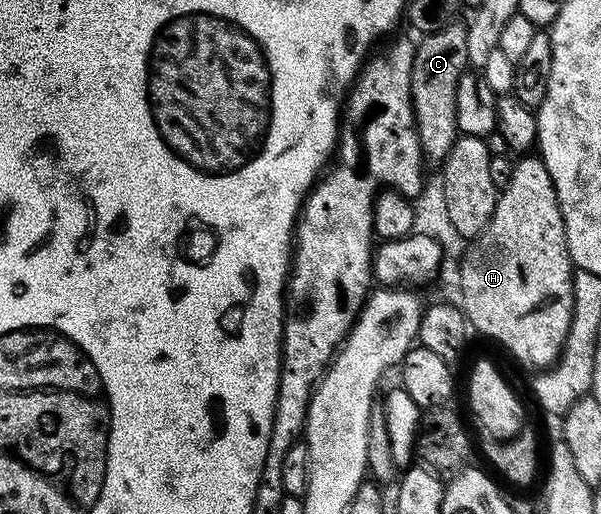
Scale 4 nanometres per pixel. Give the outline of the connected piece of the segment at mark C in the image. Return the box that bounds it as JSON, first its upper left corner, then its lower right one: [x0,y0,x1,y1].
[411,22,470,162]

